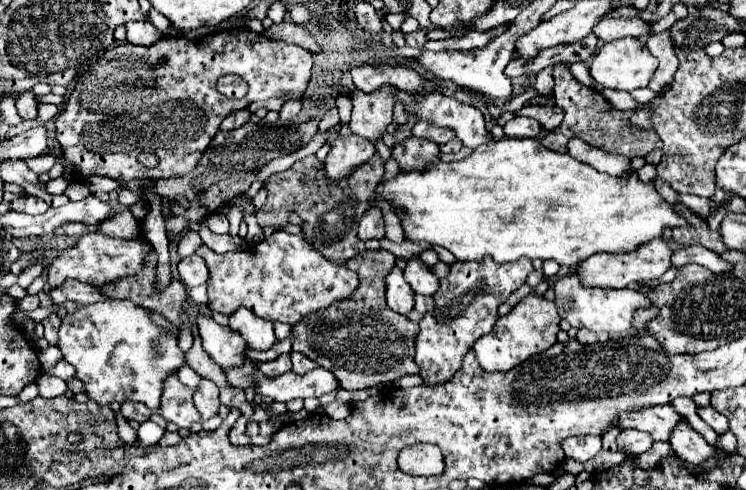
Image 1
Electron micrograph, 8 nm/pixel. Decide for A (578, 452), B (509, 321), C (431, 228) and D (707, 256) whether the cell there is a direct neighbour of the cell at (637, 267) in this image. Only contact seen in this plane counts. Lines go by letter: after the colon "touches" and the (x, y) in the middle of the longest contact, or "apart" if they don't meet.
A: apart
B: apart
C: touches (616, 252)
D: touches (670, 256)

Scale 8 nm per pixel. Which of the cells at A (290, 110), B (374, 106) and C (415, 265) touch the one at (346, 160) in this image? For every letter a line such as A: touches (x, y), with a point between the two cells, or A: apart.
A: apart
B: touches (364, 136)
C: apart

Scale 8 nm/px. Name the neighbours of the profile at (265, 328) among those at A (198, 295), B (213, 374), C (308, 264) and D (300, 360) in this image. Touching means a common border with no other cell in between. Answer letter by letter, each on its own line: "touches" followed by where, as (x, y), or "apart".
A: apart
B: apart
C: touches (252, 312)
D: apart

